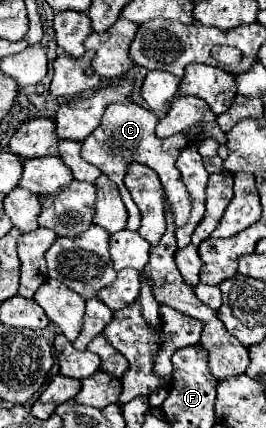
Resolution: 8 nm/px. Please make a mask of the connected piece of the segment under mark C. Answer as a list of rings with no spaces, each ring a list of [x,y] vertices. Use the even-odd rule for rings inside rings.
[[[112,103],[112,105],[106,107],[100,125],[82,143],[82,157],[88,163],[92,163],[94,167],[98,167],[112,181],[118,183],[118,187],[122,191],[124,205],[128,209],[128,225],[126,225],[126,229],[130,229],[130,231],[138,231],[138,227],[140,227],[140,211],[136,209],[134,201],[130,199],[130,195],[128,195],[128,191],[124,187],[126,167],[132,161],[144,163],[144,165],[152,167],[158,173],[162,187],[164,187],[164,193],[168,197],[170,211],[172,211],[176,227],[182,227],[188,221],[190,211],[192,211],[192,203],[190,203],[188,191],[186,191],[184,183],[180,181],[180,171],[176,169],[174,163],[176,163],[176,155],[180,155],[180,151],[184,147],[188,147],[188,143],[192,143],[192,137],[200,133],[202,125],[192,127],[192,131],[184,131],[184,135],[174,135],[172,139],[158,139],[156,133],[154,133],[154,127],[156,127],[156,115],[150,109],[146,109],[142,105],[136,105],[136,103],[128,103],[128,105],[126,103]]]

